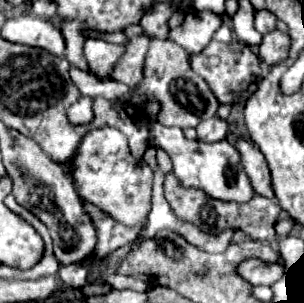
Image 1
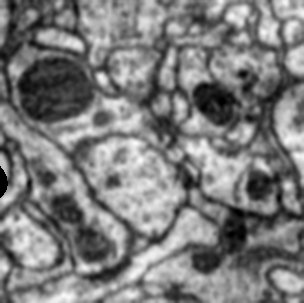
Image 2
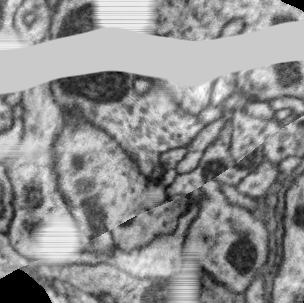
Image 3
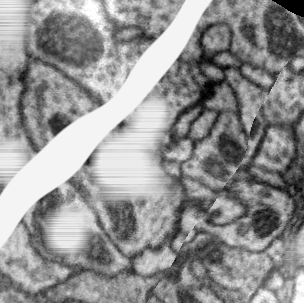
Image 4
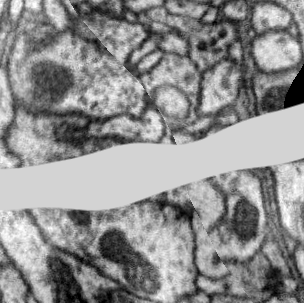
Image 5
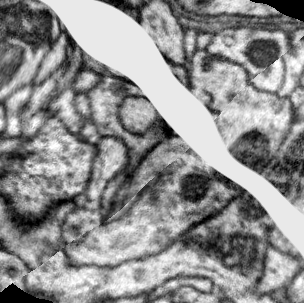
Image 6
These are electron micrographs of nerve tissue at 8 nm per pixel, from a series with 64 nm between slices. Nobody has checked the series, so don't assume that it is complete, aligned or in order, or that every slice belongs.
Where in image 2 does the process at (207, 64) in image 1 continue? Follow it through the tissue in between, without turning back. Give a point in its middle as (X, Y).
(251, 74)

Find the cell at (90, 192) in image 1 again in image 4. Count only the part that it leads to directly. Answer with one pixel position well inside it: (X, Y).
(138, 205)

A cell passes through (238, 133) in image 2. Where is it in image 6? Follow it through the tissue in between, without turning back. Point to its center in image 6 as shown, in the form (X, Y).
(160, 28)

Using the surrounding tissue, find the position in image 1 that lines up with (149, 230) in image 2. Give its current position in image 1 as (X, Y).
(127, 223)

